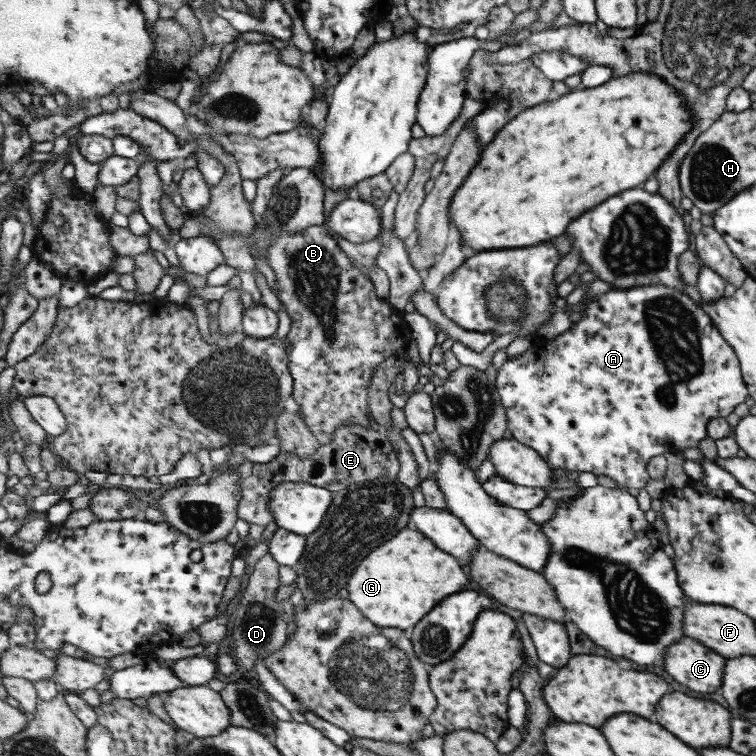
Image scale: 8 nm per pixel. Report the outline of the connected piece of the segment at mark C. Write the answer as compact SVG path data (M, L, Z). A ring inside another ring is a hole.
M688 637L665 647L662 666L679 684L693 692L715 692L720 688L726 659Z

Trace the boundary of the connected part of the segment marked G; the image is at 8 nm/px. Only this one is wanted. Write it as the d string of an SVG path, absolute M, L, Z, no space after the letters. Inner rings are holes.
M411 527L402 528L391 540L379 546L377 550L373 550L353 572L347 591L350 594L349 599L364 613L364 617L368 617L376 625L385 628L399 628L408 633L443 598L465 590L463 586L470 582L467 568L456 556L439 548L424 532Z

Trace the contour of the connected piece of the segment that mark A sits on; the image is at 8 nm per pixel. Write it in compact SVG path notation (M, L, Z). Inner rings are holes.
M637 286L637 287L629 287L624 289L609 289L607 292L600 294L598 296L597 301L593 301L592 303L586 303L585 309L582 312L583 316L576 323L569 325L569 328L557 335L555 339L547 339L543 343L536 345L534 348L530 350L526 350L524 353L517 355L516 357L512 357L510 359L506 359L506 361L501 365L498 370L496 376L496 385L497 390L499 391L502 405L506 408L507 416L508 416L508 430L512 433L513 438L517 439L519 442L534 448L545 460L554 468L561 468L569 470L575 470L578 473L580 472L592 472L595 475L603 474L603 476L609 476L611 480L614 480L617 483L617 486L627 487L627 488L643 488L647 480L649 480L649 476L645 471L645 464L650 458L653 456L661 455L671 455L678 454L679 449L686 448L696 448L696 444L703 440L706 436L706 424L710 418L725 418L728 414L733 412L733 408L737 406L737 404L741 404L744 402L745 398L747 398L748 392L744 383L744 380L741 378L740 368L738 364L737 357L734 355L733 349L721 338L719 331L712 325L711 319L703 309L698 306L695 300L691 299L689 295L685 292L679 292L676 288L671 288L667 286Z

